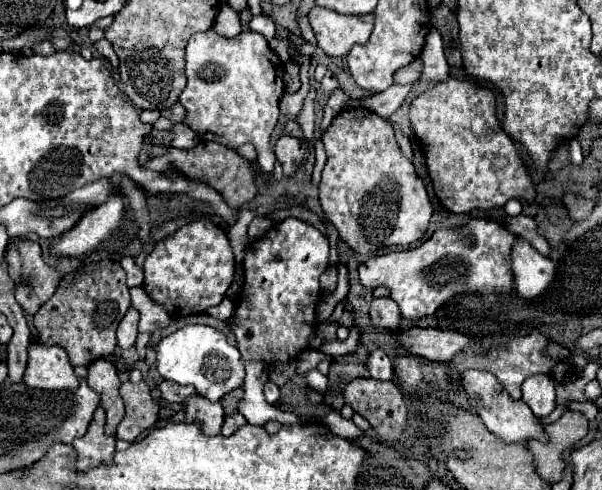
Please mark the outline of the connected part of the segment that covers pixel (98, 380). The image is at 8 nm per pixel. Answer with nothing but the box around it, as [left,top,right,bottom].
[87,359,125,433]

